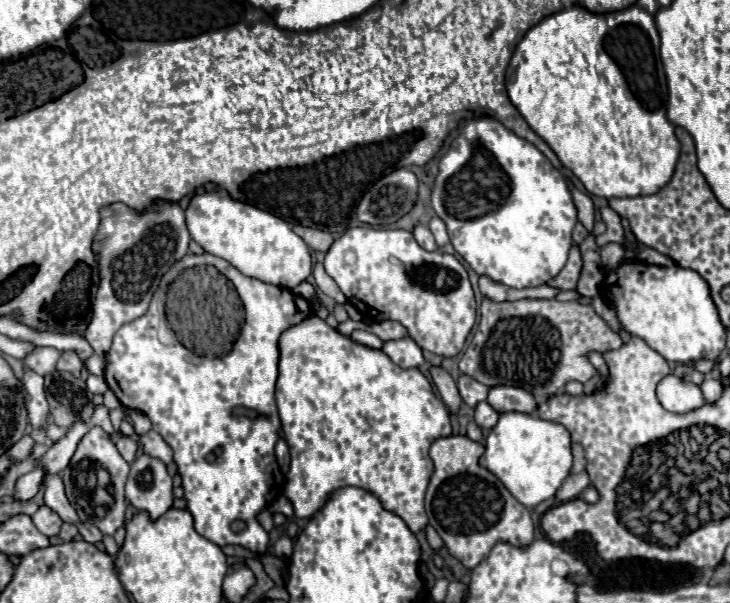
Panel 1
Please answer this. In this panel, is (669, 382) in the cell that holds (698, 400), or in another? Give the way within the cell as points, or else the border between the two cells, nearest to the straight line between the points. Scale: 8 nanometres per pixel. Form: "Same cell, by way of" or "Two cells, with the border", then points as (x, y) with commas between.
Same cell, by way of (684, 394)

